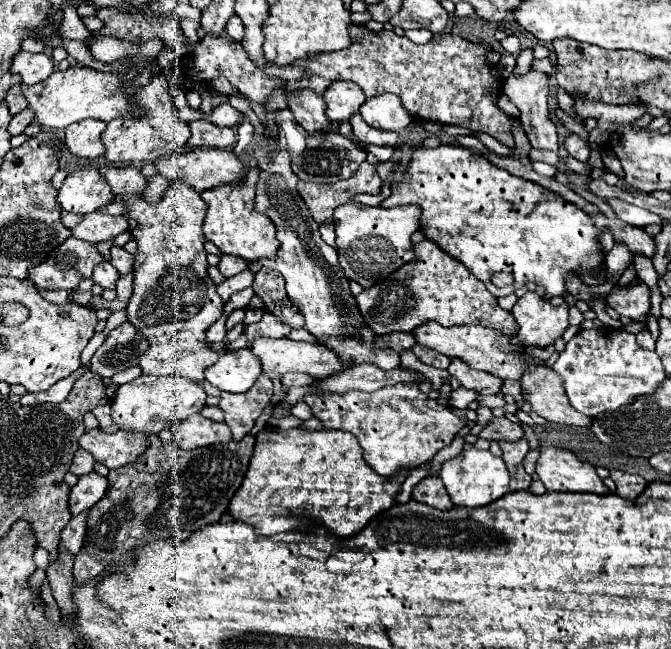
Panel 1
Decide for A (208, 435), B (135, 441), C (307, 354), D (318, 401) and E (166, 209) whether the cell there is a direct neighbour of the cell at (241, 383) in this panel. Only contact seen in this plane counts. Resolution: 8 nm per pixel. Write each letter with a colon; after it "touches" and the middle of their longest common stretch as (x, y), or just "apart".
A: apart
B: apart
C: touches (256, 358)
D: apart
E: touches (211, 366)

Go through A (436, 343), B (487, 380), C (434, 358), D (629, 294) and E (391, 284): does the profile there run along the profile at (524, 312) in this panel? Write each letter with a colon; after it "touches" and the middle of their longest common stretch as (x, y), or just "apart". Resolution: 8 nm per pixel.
A: touches (516, 343)
B: apart
C: apart
D: apart
E: touches (515, 323)

